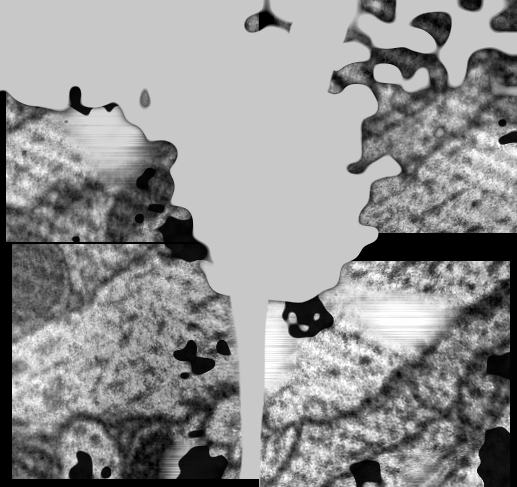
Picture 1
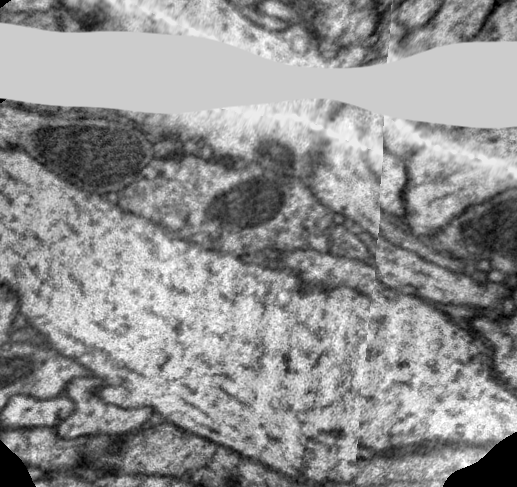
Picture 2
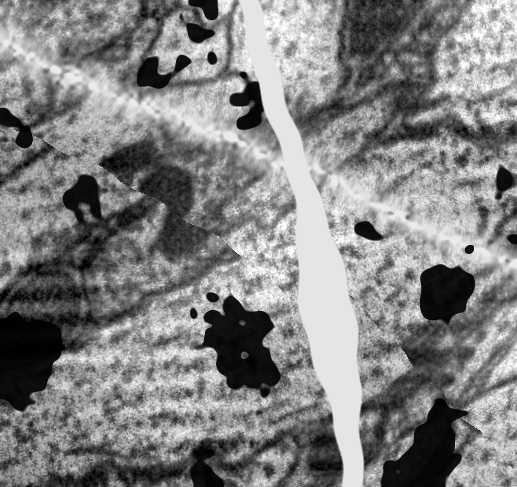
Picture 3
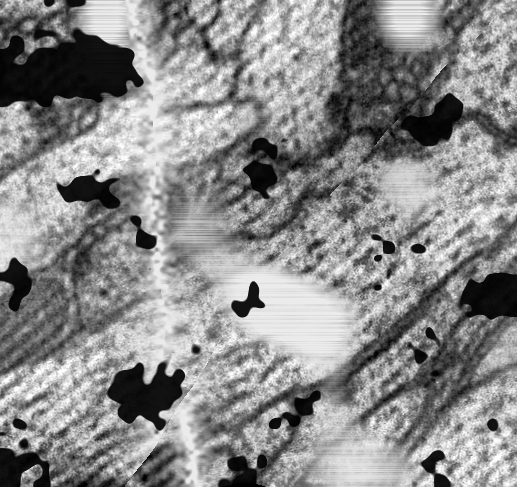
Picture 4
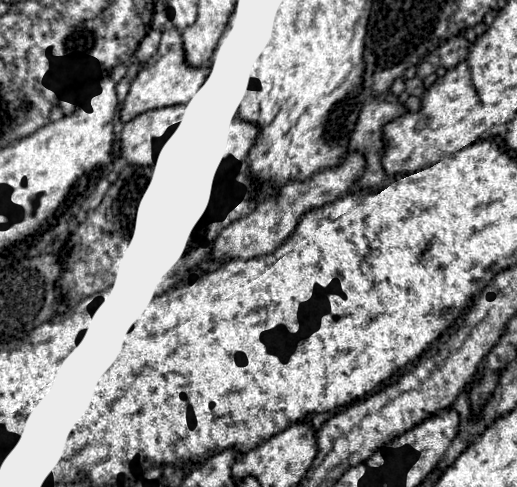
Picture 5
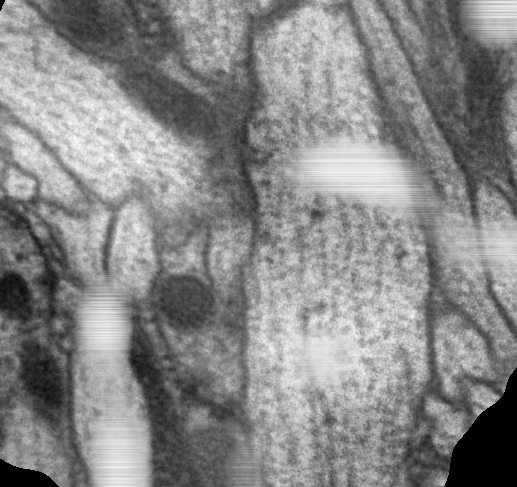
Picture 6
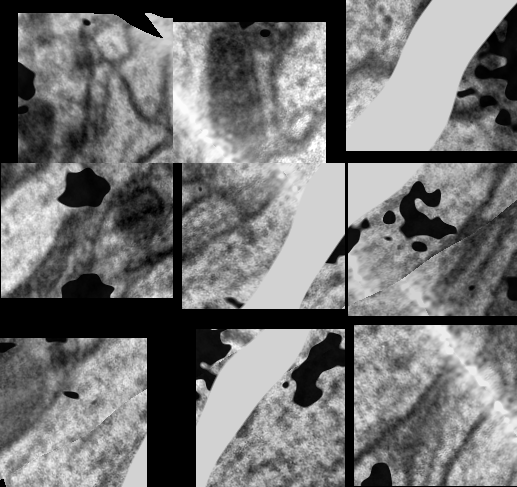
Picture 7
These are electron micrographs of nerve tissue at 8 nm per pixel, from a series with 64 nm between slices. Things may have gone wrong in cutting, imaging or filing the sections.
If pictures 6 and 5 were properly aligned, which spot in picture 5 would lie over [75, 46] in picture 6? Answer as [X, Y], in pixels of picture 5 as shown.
[368, 19]

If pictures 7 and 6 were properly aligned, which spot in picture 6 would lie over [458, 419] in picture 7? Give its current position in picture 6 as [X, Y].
[465, 254]

